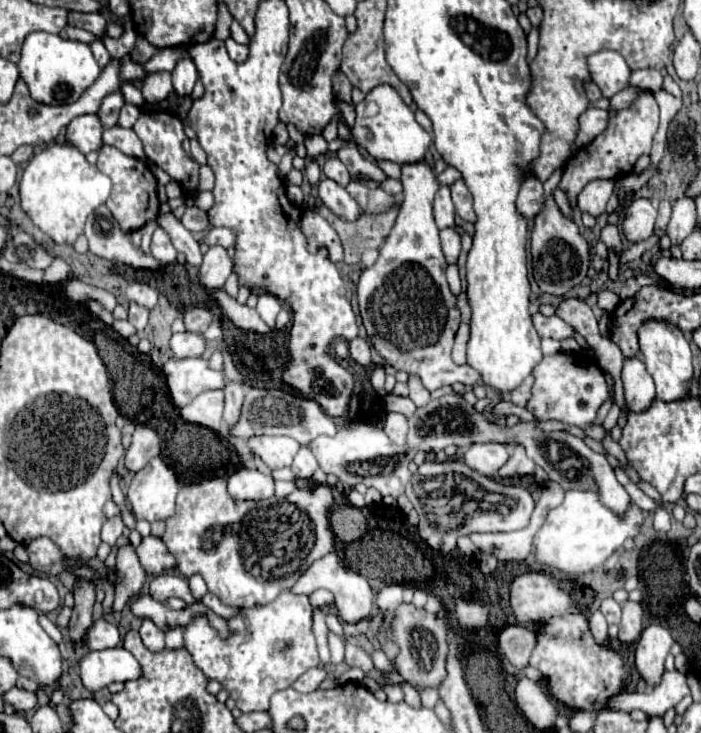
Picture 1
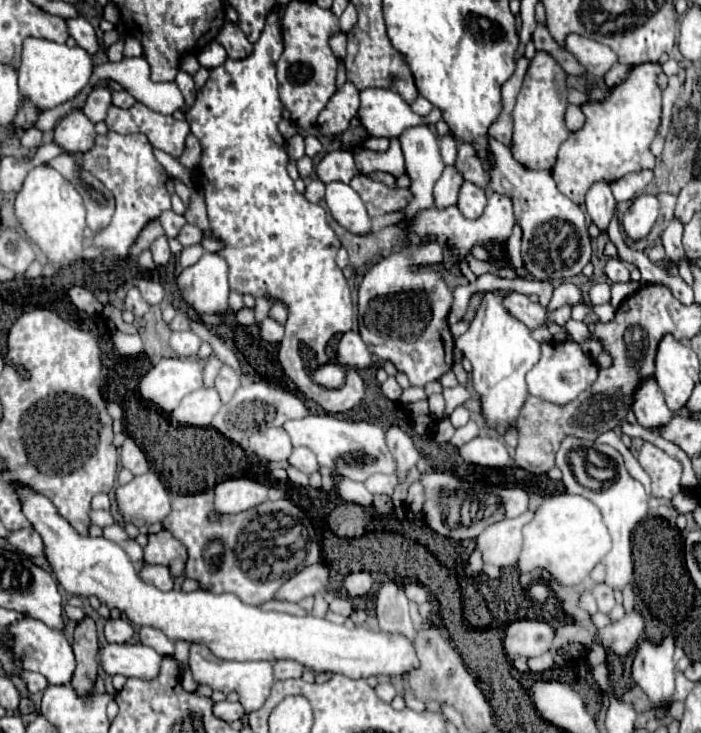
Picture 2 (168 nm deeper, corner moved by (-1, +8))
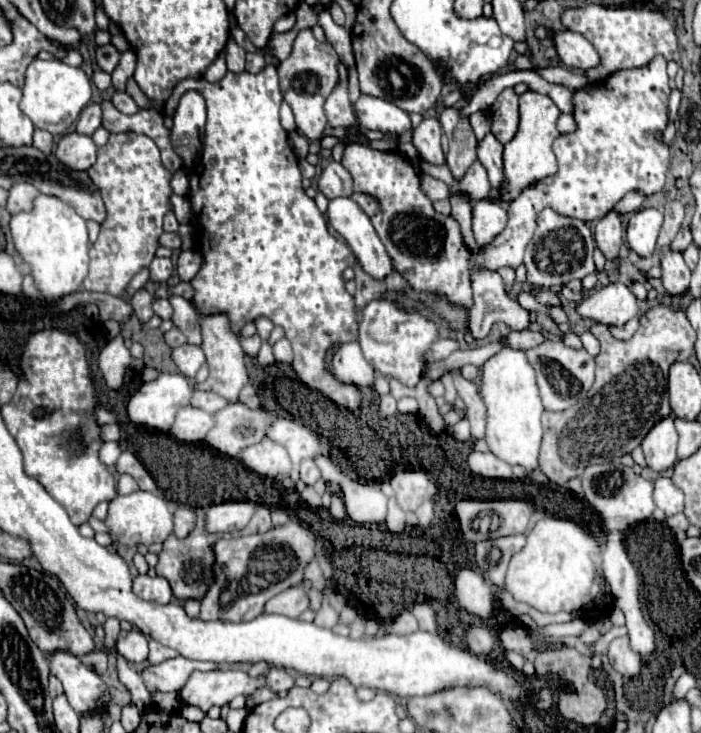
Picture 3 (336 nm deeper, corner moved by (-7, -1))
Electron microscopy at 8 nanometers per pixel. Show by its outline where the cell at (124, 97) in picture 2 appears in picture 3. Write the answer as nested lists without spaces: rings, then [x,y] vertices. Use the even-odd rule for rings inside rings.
[[[116,91],[116,93],[112,95],[112,105],[114,105],[118,111],[126,113],[126,115],[132,115],[132,113],[138,111],[138,105],[134,103],[134,99],[132,99],[128,93],[124,93],[124,91]]]

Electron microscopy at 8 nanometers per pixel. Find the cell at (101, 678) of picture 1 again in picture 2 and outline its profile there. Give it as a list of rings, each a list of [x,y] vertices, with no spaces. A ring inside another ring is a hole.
[[[106,644],[100,650],[100,662],[110,676],[122,674],[126,678],[154,680],[154,676],[158,676],[162,656],[154,652],[154,648],[142,644]]]

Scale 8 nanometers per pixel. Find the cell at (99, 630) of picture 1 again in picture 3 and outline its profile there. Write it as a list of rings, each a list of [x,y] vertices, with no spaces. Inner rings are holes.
[[[138,629],[120,631],[116,651],[132,663],[142,663],[148,657],[148,641],[146,641],[144,633],[140,633]]]

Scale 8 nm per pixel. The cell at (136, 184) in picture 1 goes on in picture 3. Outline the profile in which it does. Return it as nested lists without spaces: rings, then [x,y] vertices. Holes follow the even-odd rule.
[[[116,133],[110,135],[108,143],[98,149],[98,161],[88,169],[90,179],[100,189],[104,203],[108,205],[108,217],[100,227],[98,241],[90,247],[90,273],[84,279],[84,289],[88,291],[104,291],[122,297],[128,281],[150,261],[154,259],[156,249],[160,247],[158,239],[162,235],[162,219],[168,211],[172,211],[172,187],[170,179],[172,173],[162,165],[160,151],[150,137],[136,135],[136,133]]]

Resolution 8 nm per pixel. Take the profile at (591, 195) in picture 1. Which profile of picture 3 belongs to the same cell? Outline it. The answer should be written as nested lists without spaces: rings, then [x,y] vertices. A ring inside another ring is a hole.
[[[614,209],[608,211],[596,223],[594,237],[596,237],[596,245],[606,255],[606,259],[614,261],[618,257],[618,249],[622,245],[622,219]]]

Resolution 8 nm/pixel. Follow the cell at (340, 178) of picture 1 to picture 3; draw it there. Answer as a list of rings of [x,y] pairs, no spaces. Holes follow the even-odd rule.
[[[332,161],[320,175],[318,179],[318,189],[328,197],[350,197],[352,195],[352,177],[348,169],[342,163]]]

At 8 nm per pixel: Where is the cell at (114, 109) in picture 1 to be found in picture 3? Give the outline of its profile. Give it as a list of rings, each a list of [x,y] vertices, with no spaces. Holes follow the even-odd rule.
[[[90,103],[90,105],[80,113],[76,131],[78,131],[78,133],[84,133],[84,135],[92,135],[100,125],[102,125],[102,109],[100,109],[98,103]]]

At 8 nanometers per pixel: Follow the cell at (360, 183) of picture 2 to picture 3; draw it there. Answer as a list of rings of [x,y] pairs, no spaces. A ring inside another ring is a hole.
[[[354,193],[352,199],[364,209],[364,213],[366,213],[368,217],[374,217],[374,215],[380,211],[380,203],[378,203],[378,199],[372,197],[372,195],[366,195],[366,193]]]

